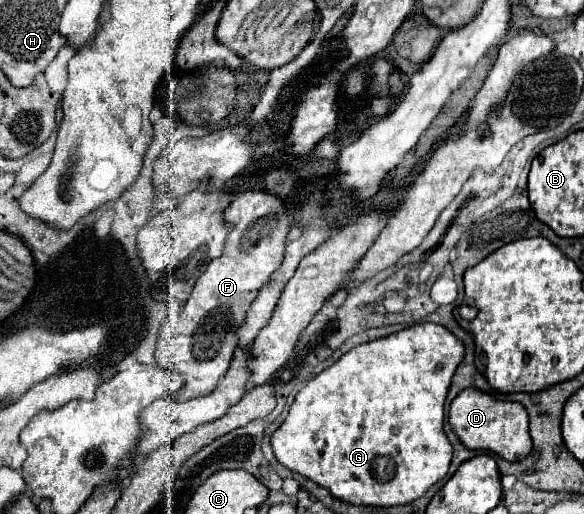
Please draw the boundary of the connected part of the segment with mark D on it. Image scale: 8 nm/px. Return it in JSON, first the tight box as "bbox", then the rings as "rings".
{"bbox":[449,387,531,461],"rings":[[[469,387],[457,395],[451,403],[449,421],[457,433],[457,437],[465,443],[465,447],[475,451],[493,451],[507,461],[525,459],[531,451],[531,435],[529,435],[529,415],[521,403],[501,401],[491,397],[485,391]]]}

